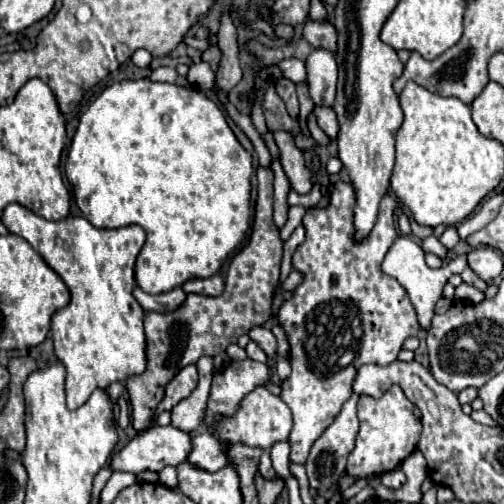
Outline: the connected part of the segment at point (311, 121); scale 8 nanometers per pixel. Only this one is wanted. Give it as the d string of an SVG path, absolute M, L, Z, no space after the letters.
M308 115L308 129L310 129L310 133L312 133L312 137L316 139L316 143L318 145L328 145L332 139L318 127L318 123L316 123L316 117L314 115Z

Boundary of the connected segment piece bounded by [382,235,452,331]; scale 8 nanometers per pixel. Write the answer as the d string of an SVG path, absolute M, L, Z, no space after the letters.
M400 235L400 237L396 239L396 243L390 247L390 251L388 251L388 255L386 255L384 263L382 263L382 271L388 273L388 275L392 275L394 279L398 279L398 283L406 289L406 293L408 293L408 297L410 297L414 309L416 309L420 327L428 331L428 329L432 327L434 305L436 305L436 301L442 297L442 289L444 289L448 277L452 275L452 271L448 269L448 263L446 263L446 269L438 269L438 271L430 269L430 267L426 265L426 261L424 261L424 251L422 251L422 247L420 247L416 241L412 241L410 237Z

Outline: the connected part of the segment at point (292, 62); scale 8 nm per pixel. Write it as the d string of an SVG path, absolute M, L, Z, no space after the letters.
M286 59L280 63L280 69L284 73L286 79L298 83L306 83L306 69L304 69L304 61L300 59Z

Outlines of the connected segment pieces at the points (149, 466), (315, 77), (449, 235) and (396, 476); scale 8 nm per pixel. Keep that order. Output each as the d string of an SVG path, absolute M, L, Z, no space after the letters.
M154 425L150 427L146 433L136 435L120 453L116 453L110 461L110 469L112 471L126 471L126 473L134 473L140 475L142 471L162 471L166 465L178 465L184 463L190 451L190 435L184 435L180 429L168 425L168 427L160 427Z
M314 49L306 59L306 69L308 69L308 87L310 87L312 101L316 105L330 107L334 103L336 77L338 77L334 51Z
M452 225L452 227L446 227L446 231L440 235L440 241L448 247L448 249L452 249L458 241L460 241L460 237L458 237L458 231L456 231L456 227Z
M390 471L386 475L382 475L380 483L384 487L390 487L390 489L400 489L404 483L406 483L406 475L402 471Z

